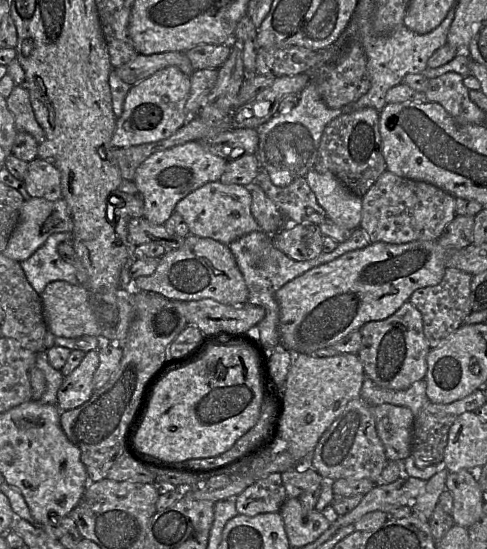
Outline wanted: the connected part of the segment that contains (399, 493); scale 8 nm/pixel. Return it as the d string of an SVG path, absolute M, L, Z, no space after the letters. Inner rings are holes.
M408 475L400 476L388 484L379 484L366 493L361 502L350 512L341 515L331 523L338 531L347 525L354 524L364 514L372 511L387 512L403 505L412 504L424 491L426 481Z

